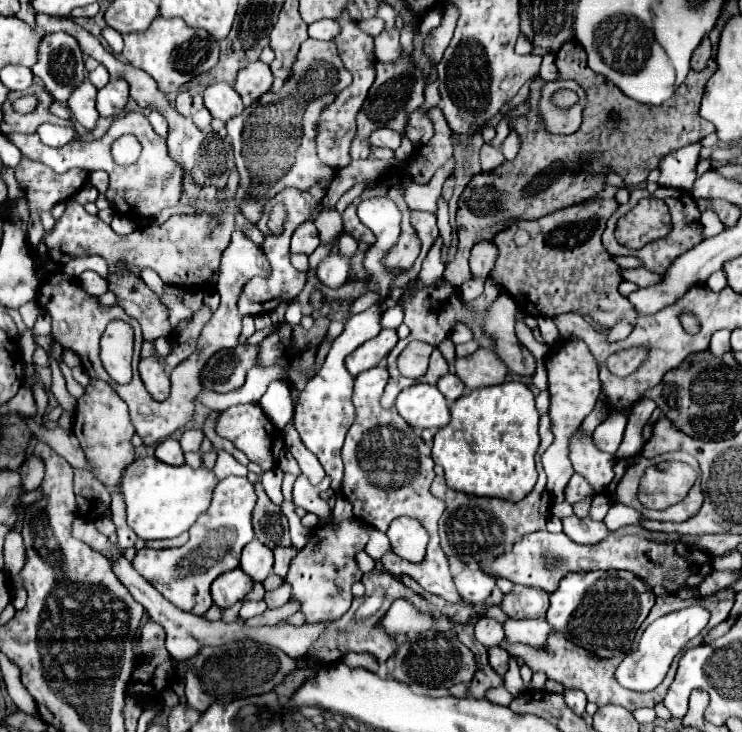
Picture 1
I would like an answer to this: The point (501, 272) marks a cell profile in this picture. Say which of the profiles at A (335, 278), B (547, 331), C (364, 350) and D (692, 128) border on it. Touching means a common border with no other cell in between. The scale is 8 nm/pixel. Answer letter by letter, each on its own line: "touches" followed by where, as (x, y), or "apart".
A: apart
B: touches (545, 316)
C: apart
D: touches (554, 210)

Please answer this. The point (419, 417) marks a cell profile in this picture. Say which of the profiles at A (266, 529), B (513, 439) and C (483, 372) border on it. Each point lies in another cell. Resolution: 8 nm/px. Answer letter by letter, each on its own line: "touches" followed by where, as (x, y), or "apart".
A: apart
B: touches (448, 422)
C: apart

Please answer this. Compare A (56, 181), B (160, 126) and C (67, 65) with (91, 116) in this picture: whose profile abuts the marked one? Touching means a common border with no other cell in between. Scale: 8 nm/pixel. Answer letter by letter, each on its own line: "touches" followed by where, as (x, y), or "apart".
A: apart
B: apart
C: touches (75, 89)

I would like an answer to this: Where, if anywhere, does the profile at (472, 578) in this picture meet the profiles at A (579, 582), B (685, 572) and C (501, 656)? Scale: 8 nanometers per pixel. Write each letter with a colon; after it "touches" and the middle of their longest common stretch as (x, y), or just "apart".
A: apart
B: touches (487, 573)
C: apart

